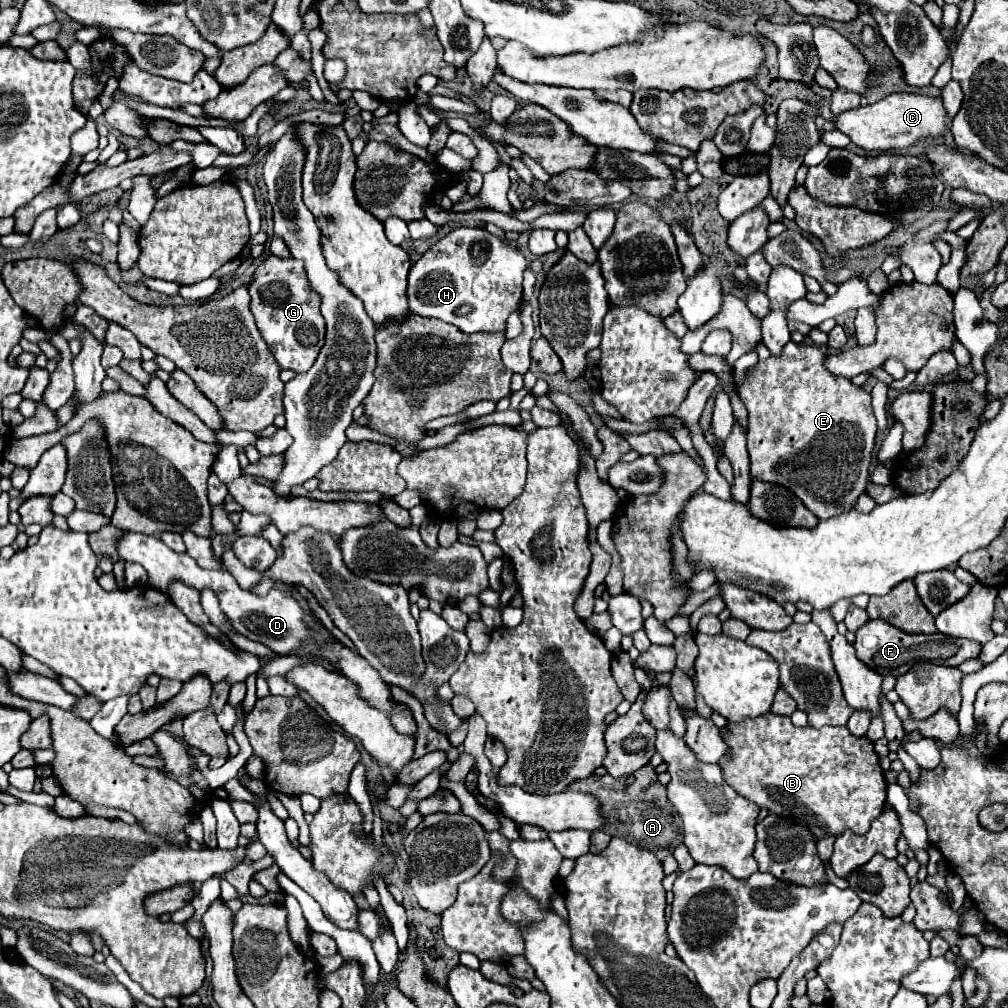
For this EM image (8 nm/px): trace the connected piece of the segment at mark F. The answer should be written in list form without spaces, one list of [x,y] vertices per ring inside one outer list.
[[[870,620],[862,630],[856,632],[856,656],[872,670],[876,670],[882,676],[902,676],[906,674],[914,662],[934,662],[934,664],[946,664],[946,666],[960,666],[964,660],[978,658],[982,652],[982,644],[974,640],[958,640],[950,638],[946,634],[934,632],[934,634],[908,634],[898,630],[896,626],[882,622],[882,620]]]

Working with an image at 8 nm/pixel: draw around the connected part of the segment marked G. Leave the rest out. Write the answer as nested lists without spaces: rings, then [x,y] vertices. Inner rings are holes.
[[[276,256],[266,258],[250,282],[250,308],[256,318],[262,338],[270,346],[276,362],[284,370],[306,372],[314,364],[320,348],[324,346],[326,324],[320,314],[320,298],[310,288],[302,262]]]

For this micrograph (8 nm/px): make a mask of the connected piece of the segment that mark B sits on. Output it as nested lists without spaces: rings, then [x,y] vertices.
[[[768,714],[766,718],[752,718],[738,726],[728,724],[722,738],[732,750],[732,756],[726,758],[726,762],[720,762],[726,782],[760,808],[768,808],[778,816],[806,826],[818,840],[838,836],[848,828],[856,834],[864,834],[864,830],[870,828],[870,822],[882,814],[882,806],[886,802],[886,780],[884,770],[878,764],[874,744],[866,736],[852,736],[846,726],[798,728],[792,724],[790,716]]]

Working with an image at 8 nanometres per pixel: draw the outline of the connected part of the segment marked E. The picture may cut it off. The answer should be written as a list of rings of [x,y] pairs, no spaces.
[[[788,342],[782,358],[768,358],[758,362],[750,382],[742,386],[740,400],[748,408],[748,452],[750,474],[766,482],[782,484],[792,490],[820,520],[842,514],[844,506],[854,506],[856,498],[866,490],[868,468],[872,462],[872,448],[876,436],[876,418],[870,394],[854,386],[846,378],[826,374],[822,366],[824,352],[816,346]]]

